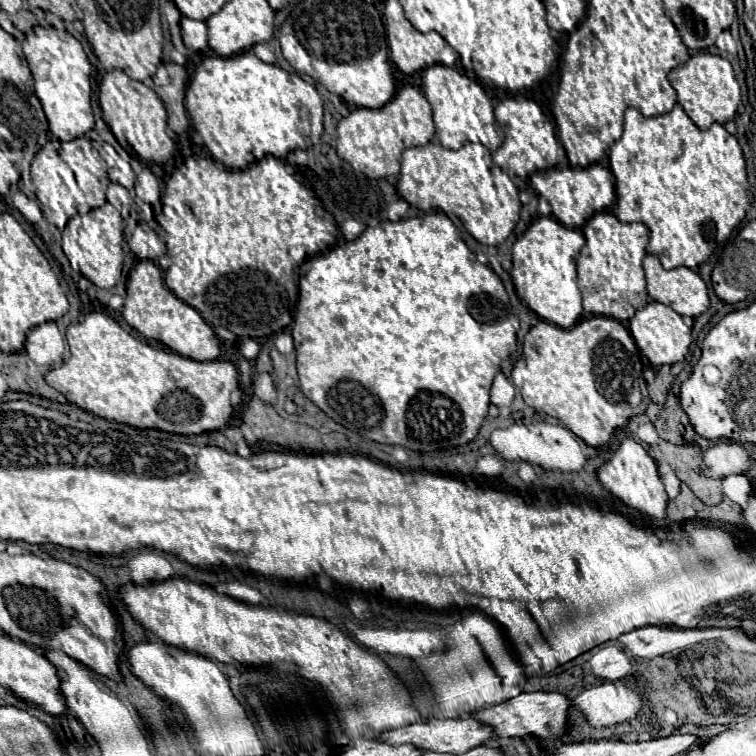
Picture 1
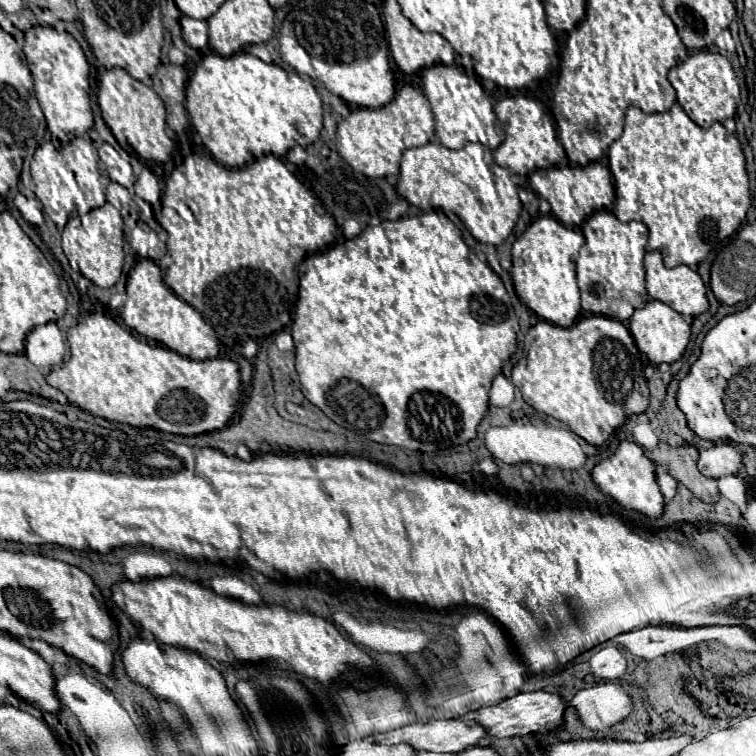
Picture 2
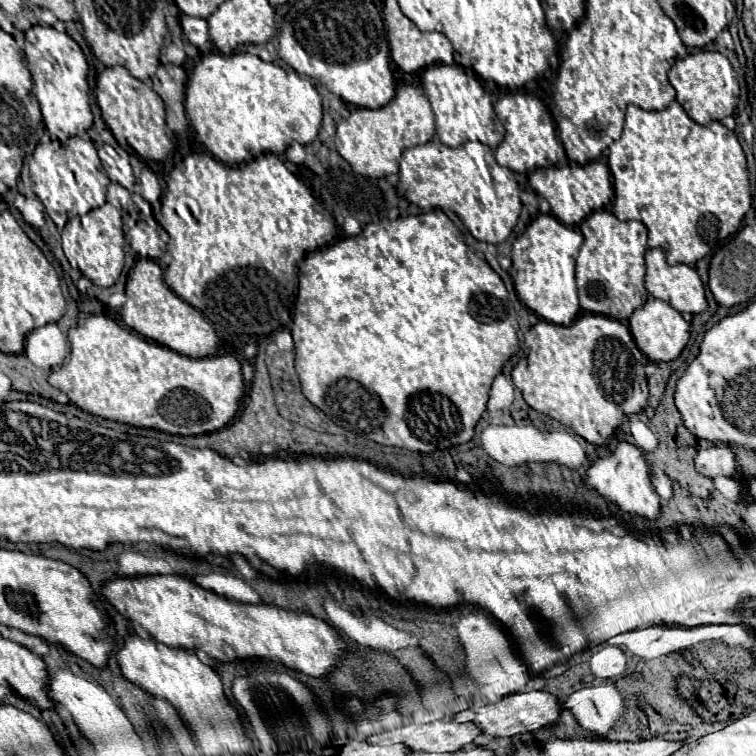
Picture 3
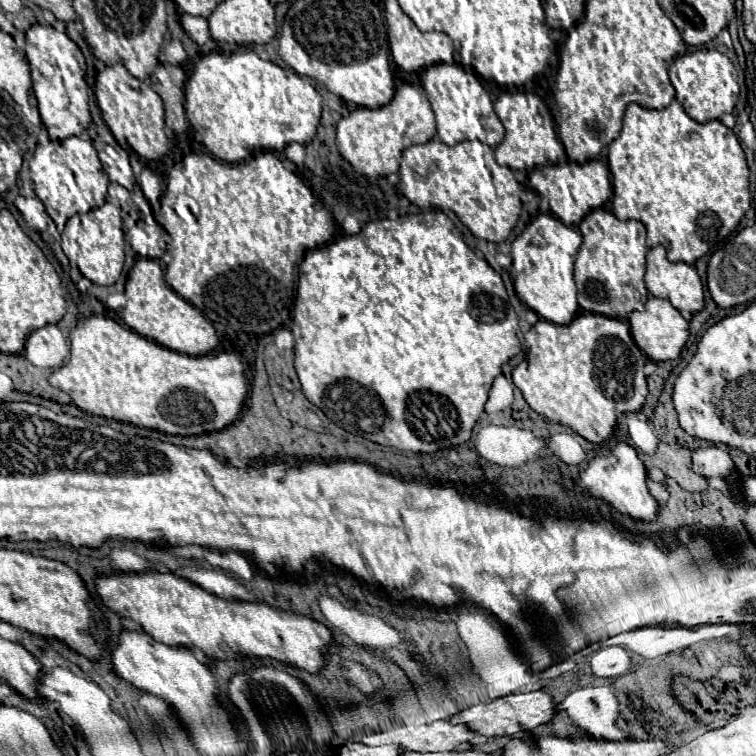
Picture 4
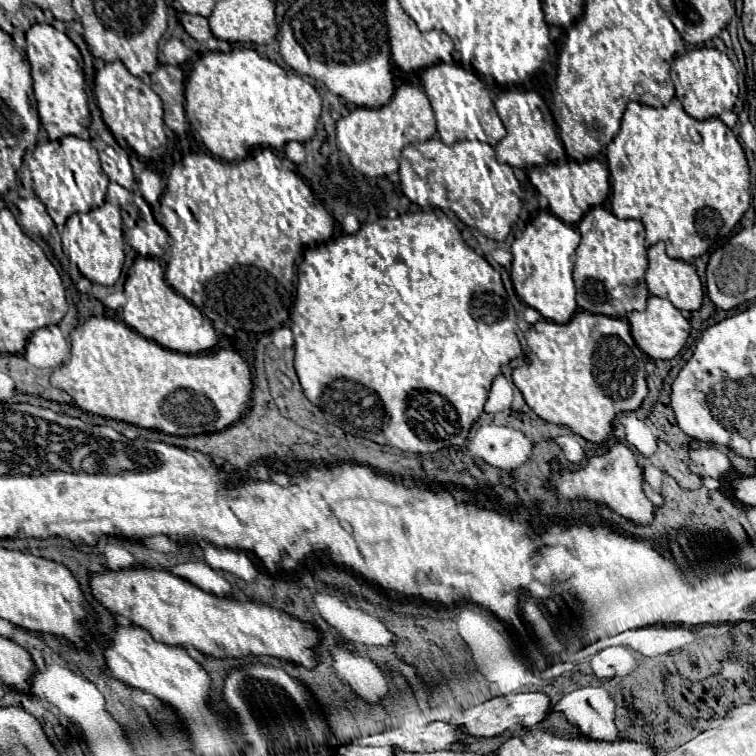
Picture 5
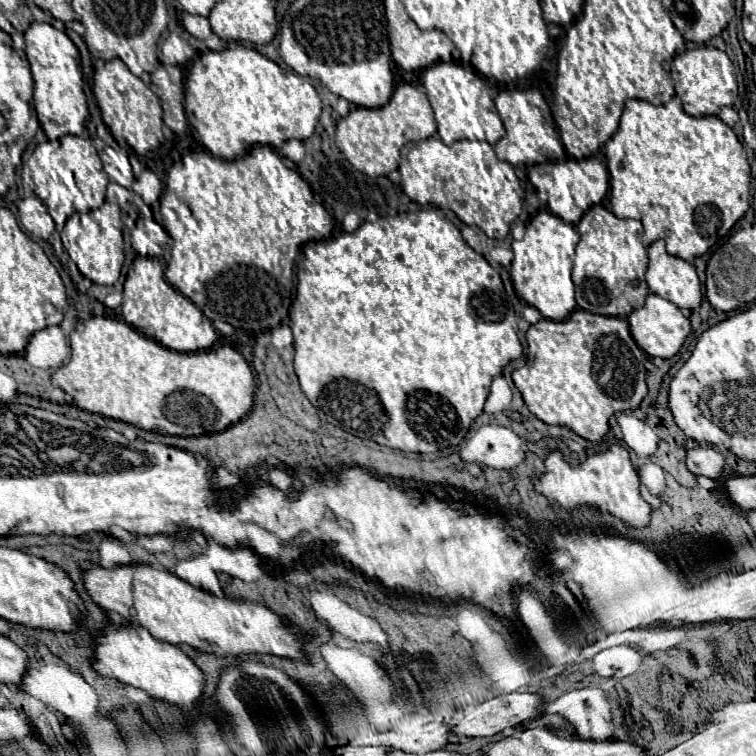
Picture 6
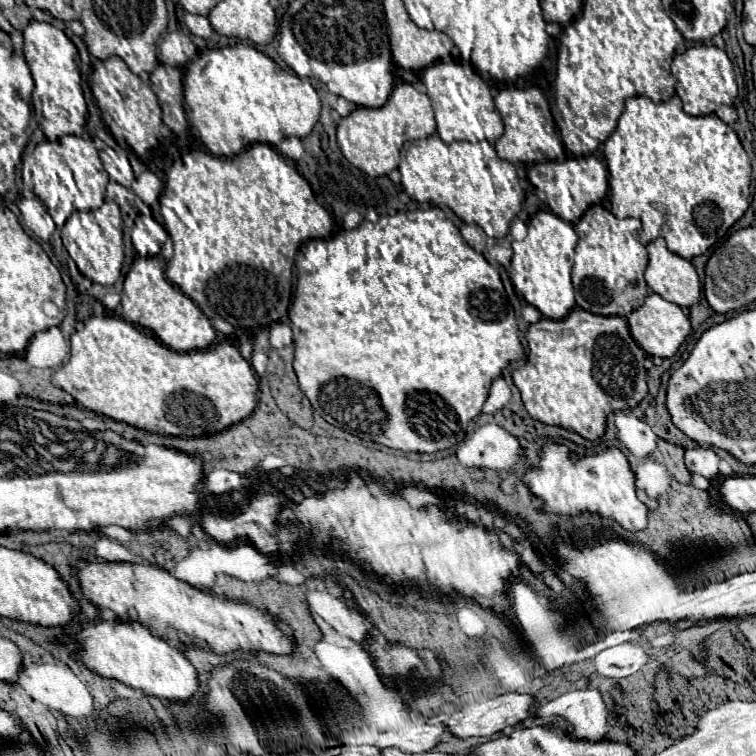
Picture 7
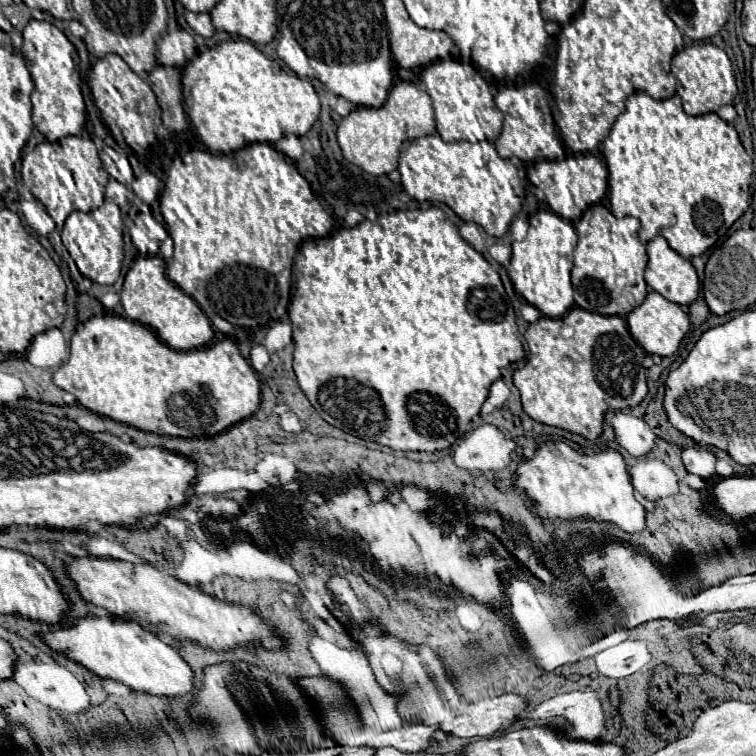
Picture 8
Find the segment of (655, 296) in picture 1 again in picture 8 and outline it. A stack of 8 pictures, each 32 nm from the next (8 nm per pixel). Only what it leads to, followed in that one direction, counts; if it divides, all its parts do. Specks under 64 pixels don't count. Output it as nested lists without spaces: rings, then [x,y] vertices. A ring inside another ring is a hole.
[[[656,236],[648,242],[648,266],[646,266],[646,284],[662,294],[666,300],[690,306],[698,298],[700,280],[694,266],[674,252],[662,236]]]

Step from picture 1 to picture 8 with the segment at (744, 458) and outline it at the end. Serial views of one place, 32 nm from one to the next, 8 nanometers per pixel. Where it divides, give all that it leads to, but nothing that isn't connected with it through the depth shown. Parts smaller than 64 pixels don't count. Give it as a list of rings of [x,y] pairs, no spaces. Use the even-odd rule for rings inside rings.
[[[684,448],[682,462],[690,474],[712,478],[716,474],[716,456],[706,448]]]

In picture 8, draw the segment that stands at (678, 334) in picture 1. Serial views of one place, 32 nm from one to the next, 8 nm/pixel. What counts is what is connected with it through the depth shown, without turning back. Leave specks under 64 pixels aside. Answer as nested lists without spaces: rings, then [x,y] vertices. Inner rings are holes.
[[[650,292],[646,296],[646,300],[628,314],[626,320],[628,320],[628,328],[634,336],[634,340],[648,354],[656,354],[656,356],[672,356],[678,350],[684,336],[688,334],[688,330],[690,330],[690,320],[684,314],[684,310],[678,304],[674,304],[674,302],[666,300],[664,296],[660,296],[658,292]]]

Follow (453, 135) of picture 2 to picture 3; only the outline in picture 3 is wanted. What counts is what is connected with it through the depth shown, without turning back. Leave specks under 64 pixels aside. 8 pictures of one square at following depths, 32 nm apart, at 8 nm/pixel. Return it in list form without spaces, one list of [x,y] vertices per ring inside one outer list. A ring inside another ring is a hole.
[[[436,64],[425,68],[421,73],[421,85],[436,116],[436,136],[444,146],[458,148],[464,140],[480,140],[490,148],[496,148],[502,142],[504,128],[494,114],[489,92],[478,82],[478,78],[469,75],[463,67]]]

